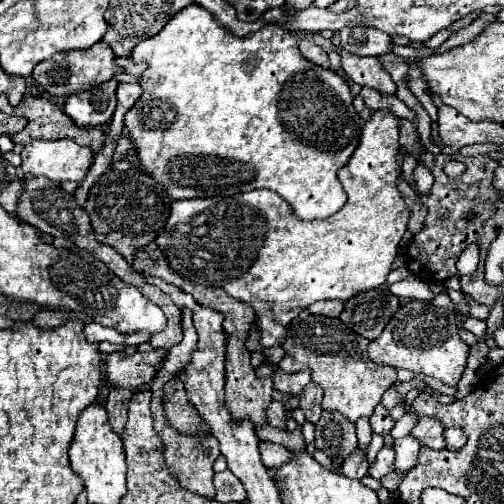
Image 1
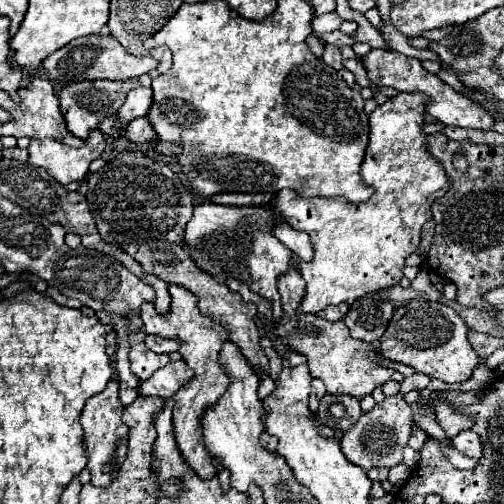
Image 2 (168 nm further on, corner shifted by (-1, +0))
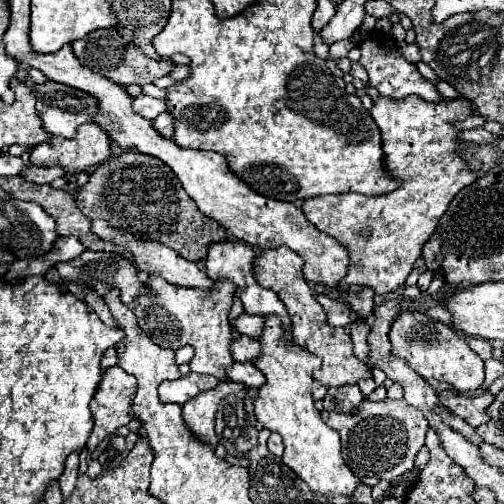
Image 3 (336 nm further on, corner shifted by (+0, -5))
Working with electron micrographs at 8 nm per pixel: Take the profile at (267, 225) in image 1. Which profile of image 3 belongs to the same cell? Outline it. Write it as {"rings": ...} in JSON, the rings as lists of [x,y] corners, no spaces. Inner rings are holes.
{"rings":[[[408,96],[404,100],[390,100],[390,98],[378,98],[372,108],[372,118],[380,126],[382,132],[382,144],[384,144],[384,164],[388,168],[388,174],[398,178],[402,182],[400,188],[396,188],[390,194],[382,196],[362,196],[362,194],[340,194],[340,196],[316,196],[308,198],[302,204],[302,210],[306,212],[306,218],[318,226],[322,232],[334,236],[338,242],[346,244],[350,250],[350,270],[344,278],[344,286],[360,284],[374,290],[374,294],[388,294],[400,288],[408,274],[414,268],[416,258],[422,254],[422,246],[426,240],[434,234],[440,216],[448,210],[450,200],[466,186],[470,186],[482,172],[472,170],[458,154],[460,150],[460,128],[456,128],[454,120],[466,120],[472,116],[472,102],[466,98],[456,100],[442,100],[442,102],[424,102],[418,96]],[[364,228],[372,230],[370,238],[364,238],[360,232]]]}

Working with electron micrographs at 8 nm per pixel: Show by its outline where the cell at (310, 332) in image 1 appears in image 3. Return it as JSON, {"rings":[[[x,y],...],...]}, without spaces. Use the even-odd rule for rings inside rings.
{"rings":[[[278,246],[272,250],[264,250],[260,256],[254,258],[254,276],[258,282],[278,294],[278,298],[284,302],[288,316],[292,320],[292,336],[298,346],[304,346],[308,352],[322,358],[322,366],[314,370],[314,380],[318,380],[324,386],[344,386],[344,384],[356,384],[362,378],[370,376],[370,366],[360,362],[352,352],[352,340],[346,328],[334,328],[326,320],[326,312],[320,308],[320,304],[312,298],[312,290],[308,282],[302,276],[302,258],[294,254],[286,246]]]}

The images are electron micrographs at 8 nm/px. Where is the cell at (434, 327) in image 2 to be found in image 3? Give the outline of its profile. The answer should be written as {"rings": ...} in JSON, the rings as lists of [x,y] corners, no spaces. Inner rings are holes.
{"rings":[[[402,312],[392,328],[390,328],[392,354],[396,358],[406,360],[412,370],[416,370],[422,378],[436,378],[440,382],[452,384],[458,392],[476,390],[484,382],[484,362],[482,358],[470,350],[462,336],[452,330],[452,326],[436,322],[420,312]]]}

